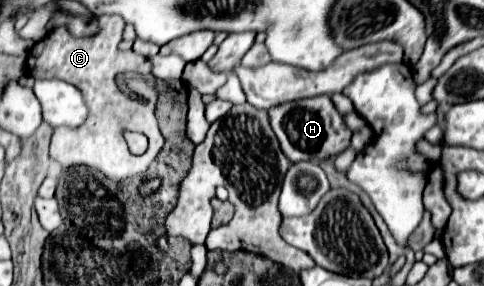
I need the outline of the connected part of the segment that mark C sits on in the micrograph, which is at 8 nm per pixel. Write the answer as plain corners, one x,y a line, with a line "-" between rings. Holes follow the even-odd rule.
100,16
100,34
94,38
74,38
66,28
52,30
40,44
36,44
28,56
28,72
34,78
58,78
74,84
88,106
86,124
78,128
54,128
50,156
64,168
74,164
84,164
100,170
106,178
120,182
124,178
144,174
150,162
160,152
164,138
158,130
158,120
154,116
154,106
144,100
134,100
118,90
114,78
122,72
150,74
150,60
138,56
136,52
120,52
118,44
122,40
126,22
120,16
-
122,130
144,132
148,136
148,150
142,156
130,154

